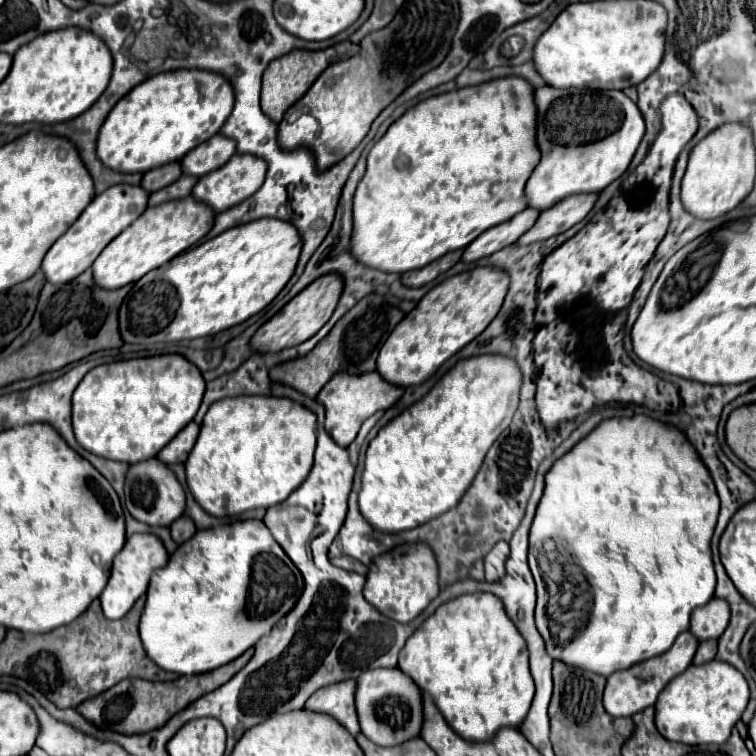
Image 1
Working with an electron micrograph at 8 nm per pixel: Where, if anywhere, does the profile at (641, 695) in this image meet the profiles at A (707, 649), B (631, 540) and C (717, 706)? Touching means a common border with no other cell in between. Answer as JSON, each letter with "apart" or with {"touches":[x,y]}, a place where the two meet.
{"A":{"touches":[695,652]},"B":{"touches":[649,658]},"C":{"touches":[670,681]}}

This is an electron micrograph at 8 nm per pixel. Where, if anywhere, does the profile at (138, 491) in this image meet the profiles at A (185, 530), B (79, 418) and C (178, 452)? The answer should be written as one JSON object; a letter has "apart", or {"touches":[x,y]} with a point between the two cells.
{"A":{"touches":[175,520]},"B":{"touches":[143,460]},"C":{"touches":[162,461]}}

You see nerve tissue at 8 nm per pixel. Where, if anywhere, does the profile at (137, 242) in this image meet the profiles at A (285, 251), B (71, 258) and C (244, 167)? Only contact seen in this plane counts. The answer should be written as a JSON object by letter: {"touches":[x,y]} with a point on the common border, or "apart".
{"A":{"touches":[163,264]},"B":{"touches":[117,235]},"C":{"touches":[204,203]}}

